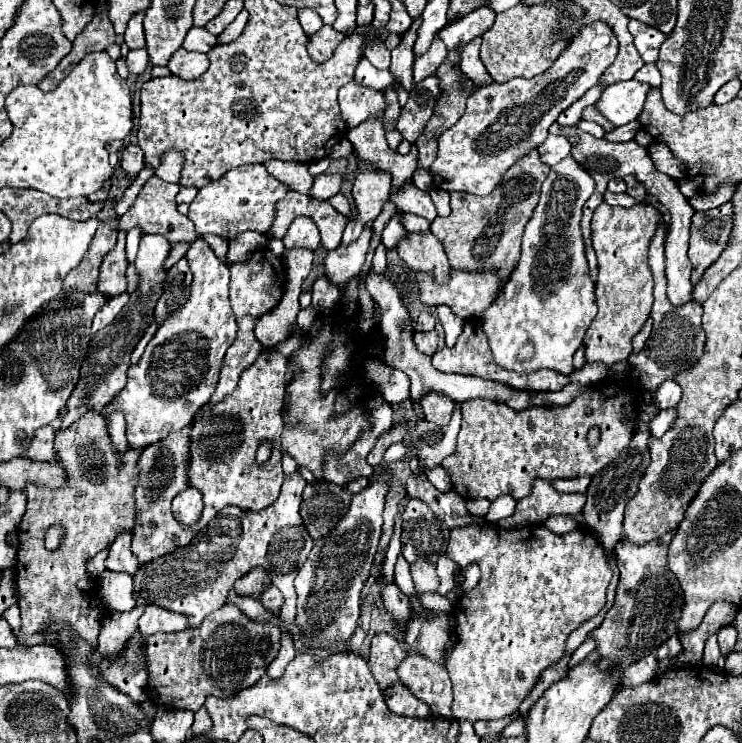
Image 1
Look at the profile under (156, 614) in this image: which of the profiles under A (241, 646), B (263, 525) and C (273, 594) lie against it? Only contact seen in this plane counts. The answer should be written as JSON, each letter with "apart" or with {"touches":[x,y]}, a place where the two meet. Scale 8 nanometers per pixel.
{"A":{"touches":[166,632]},"B":{"touches":[171,610]},"C":"apart"}

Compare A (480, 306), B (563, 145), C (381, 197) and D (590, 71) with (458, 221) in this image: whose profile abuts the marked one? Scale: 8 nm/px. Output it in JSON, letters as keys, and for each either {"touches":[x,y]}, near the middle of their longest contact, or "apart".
{"A":{"touches":[481,270]},"B":{"touches":[541,159]},"C":"apart","D":{"touches":[498,182]}}

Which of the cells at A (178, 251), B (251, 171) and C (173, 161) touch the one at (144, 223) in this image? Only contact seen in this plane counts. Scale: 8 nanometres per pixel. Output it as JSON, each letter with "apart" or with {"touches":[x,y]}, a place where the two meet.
{"A":{"touches":[182,243]},"B":{"touches":[193,225]},"C":{"touches":[164,180]}}

